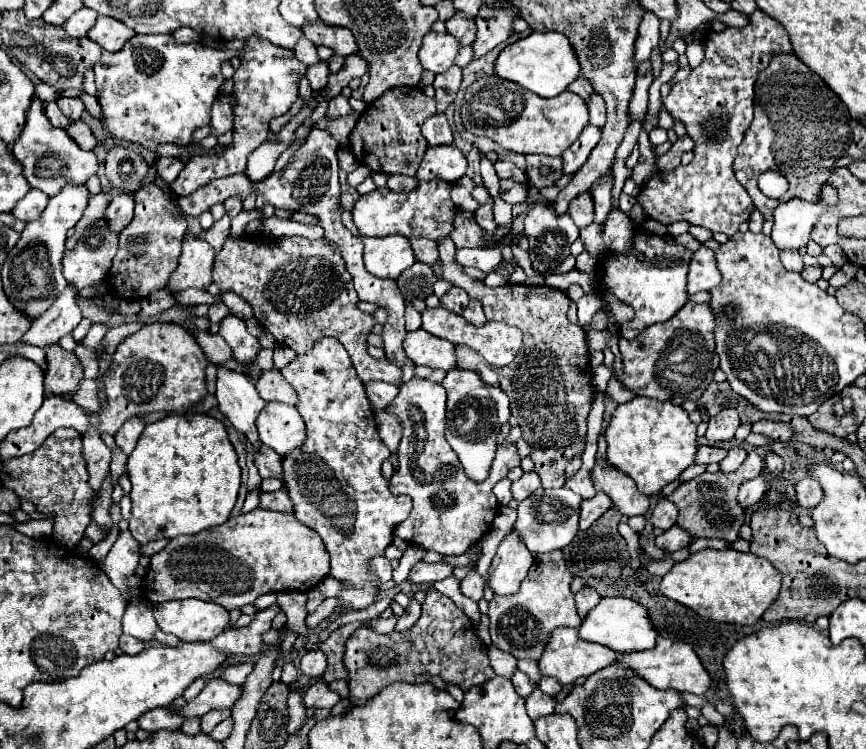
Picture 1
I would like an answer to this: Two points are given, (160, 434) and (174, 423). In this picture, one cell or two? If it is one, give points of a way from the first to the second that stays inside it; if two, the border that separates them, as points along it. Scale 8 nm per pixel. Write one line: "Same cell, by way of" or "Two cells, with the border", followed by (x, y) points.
Same cell, by way of (167, 429)

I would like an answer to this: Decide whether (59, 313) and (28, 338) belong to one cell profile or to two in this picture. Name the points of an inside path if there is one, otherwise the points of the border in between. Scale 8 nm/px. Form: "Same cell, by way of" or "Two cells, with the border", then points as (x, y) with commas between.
Same cell, by way of (42, 323)

